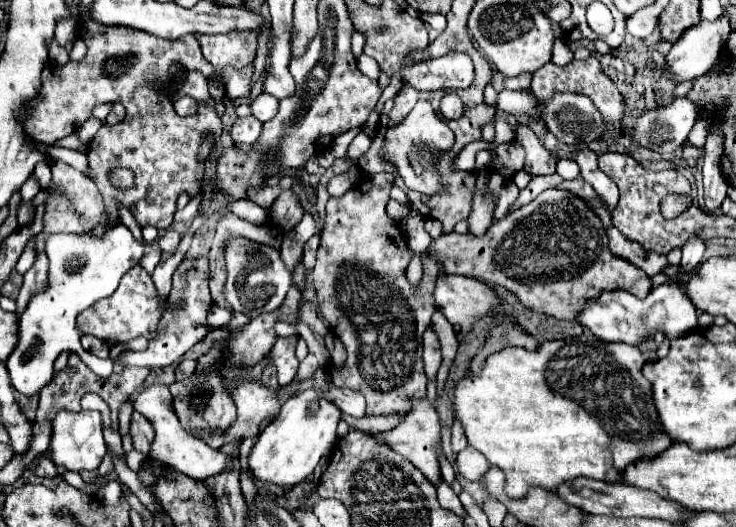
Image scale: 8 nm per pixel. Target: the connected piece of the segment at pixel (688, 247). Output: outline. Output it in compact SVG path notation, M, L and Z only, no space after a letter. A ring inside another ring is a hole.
M692 235L682 247L682 269L690 271L704 259L704 239L700 235Z

